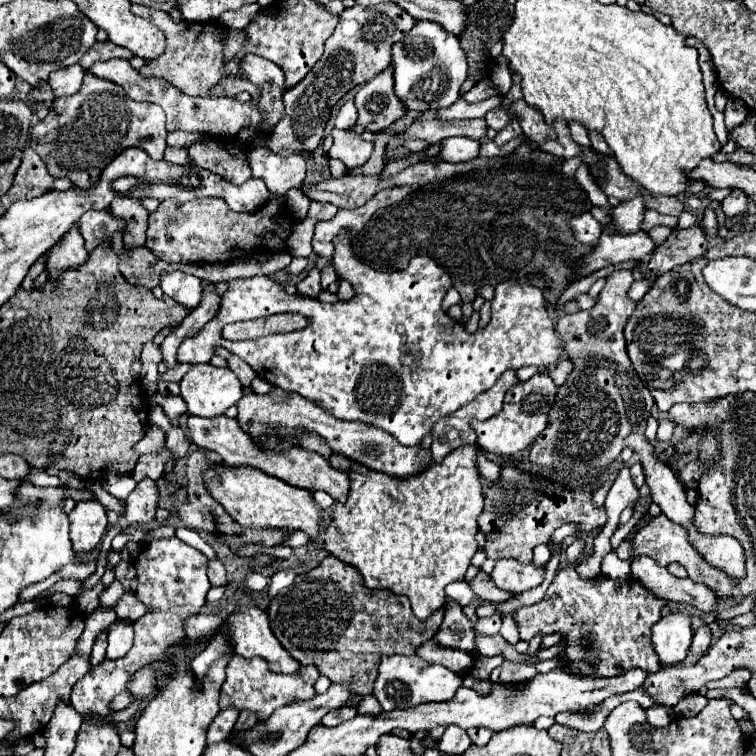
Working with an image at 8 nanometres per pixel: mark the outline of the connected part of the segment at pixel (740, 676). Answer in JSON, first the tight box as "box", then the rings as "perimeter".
{"box":[708,669,750,689],"perimeter":[[[736,669],[728,677],[710,683],[708,689],[716,689],[716,687],[738,687],[738,689],[746,689],[748,687],[748,679],[750,679],[750,673],[746,669]]]}

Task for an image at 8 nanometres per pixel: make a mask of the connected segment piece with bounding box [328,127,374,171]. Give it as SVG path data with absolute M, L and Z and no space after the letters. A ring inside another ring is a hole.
M336 127L332 129L331 134L334 145L328 151L328 155L334 159L340 159L348 171L364 165L368 161L368 157L372 155L374 141L364 141L362 137L348 135L346 131L340 131Z

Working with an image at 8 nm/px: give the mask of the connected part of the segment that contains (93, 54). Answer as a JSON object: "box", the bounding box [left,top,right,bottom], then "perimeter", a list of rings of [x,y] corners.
{"box":[80,41,132,69],"perimeter":[[[104,41],[104,43],[94,43],[94,47],[80,59],[80,65],[84,69],[92,67],[92,63],[98,63],[98,61],[106,61],[106,59],[112,59],[112,57],[124,57],[124,59],[132,59],[132,53],[124,47],[118,47],[114,45],[112,41]]]}

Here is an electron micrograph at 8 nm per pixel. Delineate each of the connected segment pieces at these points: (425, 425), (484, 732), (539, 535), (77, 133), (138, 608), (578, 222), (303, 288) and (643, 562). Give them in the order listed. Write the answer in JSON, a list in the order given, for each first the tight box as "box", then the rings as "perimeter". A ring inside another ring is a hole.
[{"box":[194,229,562,445],"perimeter":[[[346,229],[340,231],[332,241],[334,269],[352,285],[356,293],[352,299],[320,303],[316,299],[300,299],[288,295],[282,285],[264,275],[252,279],[234,279],[230,281],[230,287],[222,297],[220,311],[194,339],[204,341],[206,337],[210,337],[210,341],[220,341],[222,347],[244,359],[256,371],[256,375],[260,375],[268,383],[308,397],[338,419],[364,421],[372,427],[384,429],[402,445],[420,445],[436,425],[436,419],[442,419],[444,415],[454,413],[458,407],[474,401],[480,393],[490,389],[506,369],[520,369],[524,365],[550,367],[560,357],[562,341],[548,317],[540,289],[532,285],[518,285],[516,281],[504,281],[496,285],[494,313],[490,323],[476,333],[468,333],[442,309],[442,301],[446,297],[446,291],[450,289],[450,275],[442,267],[438,267],[432,257],[412,257],[408,267],[402,271],[378,271],[358,259],[352,241],[354,235]],[[274,313],[300,313],[310,323],[300,331],[268,335],[252,341],[220,339],[220,331],[226,323],[250,321]]]},{"box":[468,727,492,745],"perimeter":[[[472,727],[468,729],[468,735],[474,745],[486,745],[492,737],[492,731],[488,731],[488,727]]]},{"box":[478,465,606,563],"perimeter":[[[508,465],[502,469],[500,481],[494,483],[486,491],[486,497],[484,497],[484,511],[478,517],[478,527],[486,537],[486,544],[482,550],[488,555],[488,559],[500,560],[512,557],[512,559],[528,563],[528,561],[532,561],[532,549],[538,543],[548,543],[552,533],[564,523],[578,523],[582,527],[582,533],[598,529],[606,523],[606,511],[594,509],[594,505],[592,505],[590,487],[582,487],[582,489],[574,489],[574,491],[552,487],[544,479],[536,479],[528,473],[520,473],[516,467]]]},{"box":[30,73,164,181],"perimeter":[[[86,73],[76,95],[56,101],[54,113],[54,117],[48,115],[32,127],[30,141],[30,147],[42,157],[54,179],[66,177],[68,173],[92,173],[92,181],[96,181],[100,173],[98,159],[106,159],[108,165],[126,147],[140,147],[152,159],[162,159],[164,155],[164,111],[154,103],[136,103],[128,99],[122,87],[116,87],[116,83],[100,79],[92,73]],[[90,141],[100,141],[100,153],[96,145],[90,145]]]},{"box":[114,593,149,621],"perimeter":[[[129,593],[122,596],[114,609],[119,618],[131,621],[139,619],[149,611],[149,607],[146,607],[133,594]]]},{"box":[570,213,602,247],"perimeter":[[[584,213],[584,215],[576,217],[570,227],[572,227],[572,231],[574,231],[574,237],[576,237],[580,243],[590,245],[590,247],[594,247],[596,241],[600,239],[600,235],[602,235],[602,227],[598,225],[598,221],[596,221],[590,213]]]},{"box":[296,265,322,297],"perimeter":[[[316,265],[306,273],[306,277],[302,281],[296,283],[296,289],[298,289],[298,293],[308,295],[308,297],[316,297],[322,291],[322,287],[320,287],[320,271],[318,271]]]},{"box":[630,555,718,611],"perimeter":[[[640,555],[640,559],[632,559],[630,567],[632,567],[632,577],[640,581],[644,587],[648,587],[648,591],[654,593],[658,599],[690,603],[696,609],[714,611],[718,597],[708,587],[702,587],[690,581],[688,577],[678,579],[644,555]]]}]

